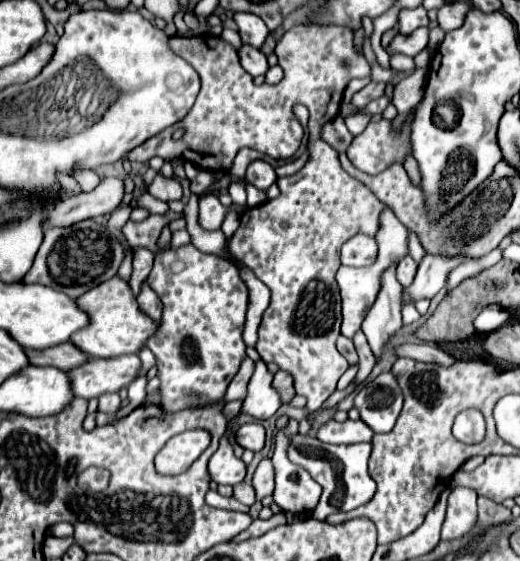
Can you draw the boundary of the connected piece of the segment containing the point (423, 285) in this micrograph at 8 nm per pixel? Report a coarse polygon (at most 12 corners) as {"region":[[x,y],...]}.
{"region":[[425,254],[401,304],[431,300],[463,256]]}

